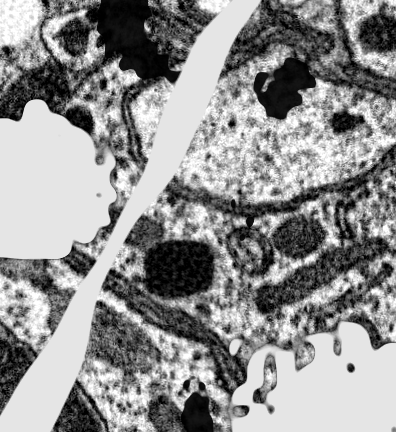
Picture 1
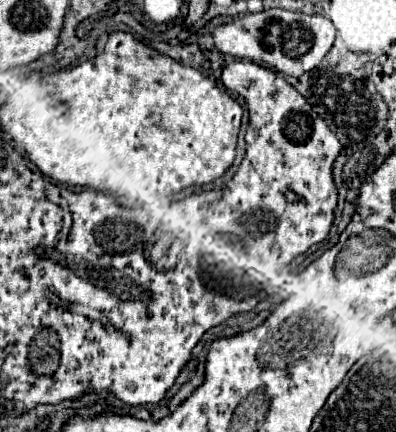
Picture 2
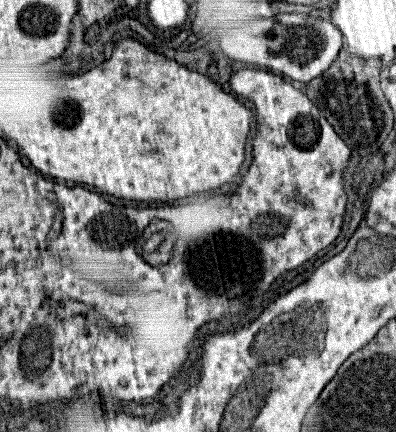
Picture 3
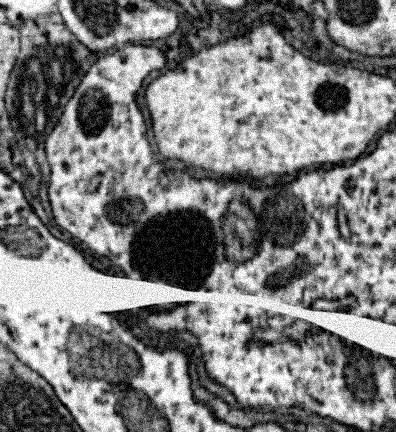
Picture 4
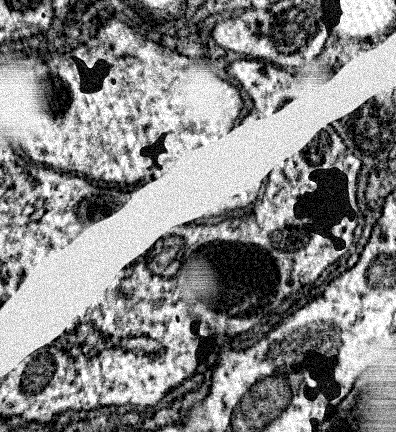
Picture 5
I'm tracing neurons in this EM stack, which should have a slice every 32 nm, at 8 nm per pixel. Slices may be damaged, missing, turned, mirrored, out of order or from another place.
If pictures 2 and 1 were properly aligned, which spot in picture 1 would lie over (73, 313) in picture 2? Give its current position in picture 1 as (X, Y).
(338, 313)

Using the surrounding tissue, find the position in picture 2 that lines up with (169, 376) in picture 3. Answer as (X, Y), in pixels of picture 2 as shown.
(176, 381)

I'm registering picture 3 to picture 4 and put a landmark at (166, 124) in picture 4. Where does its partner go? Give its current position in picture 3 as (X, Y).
(232, 150)

